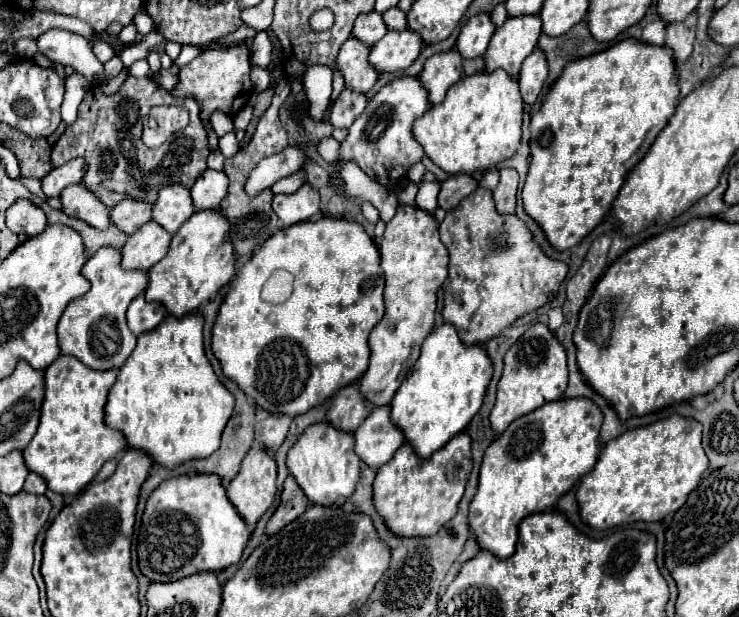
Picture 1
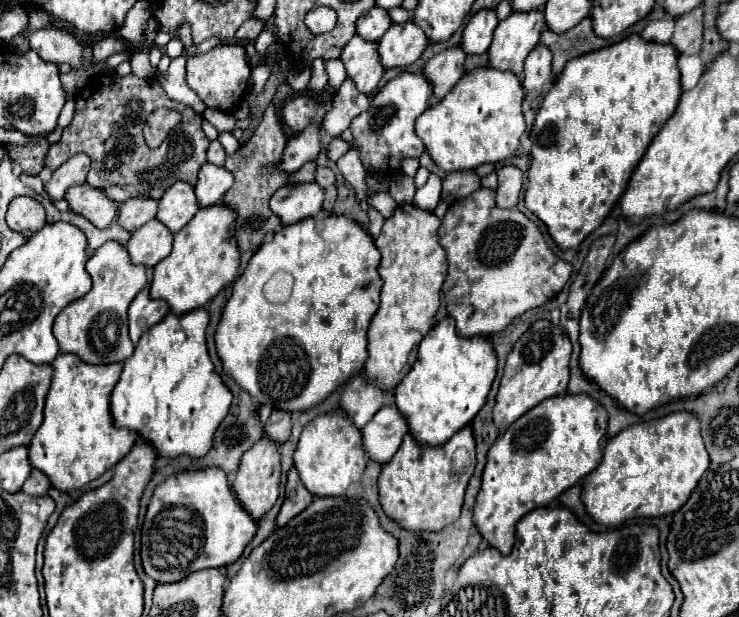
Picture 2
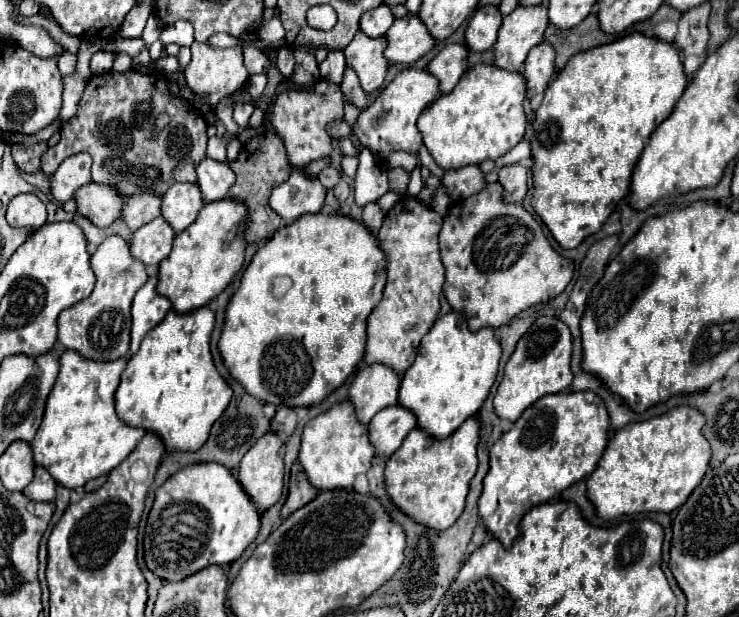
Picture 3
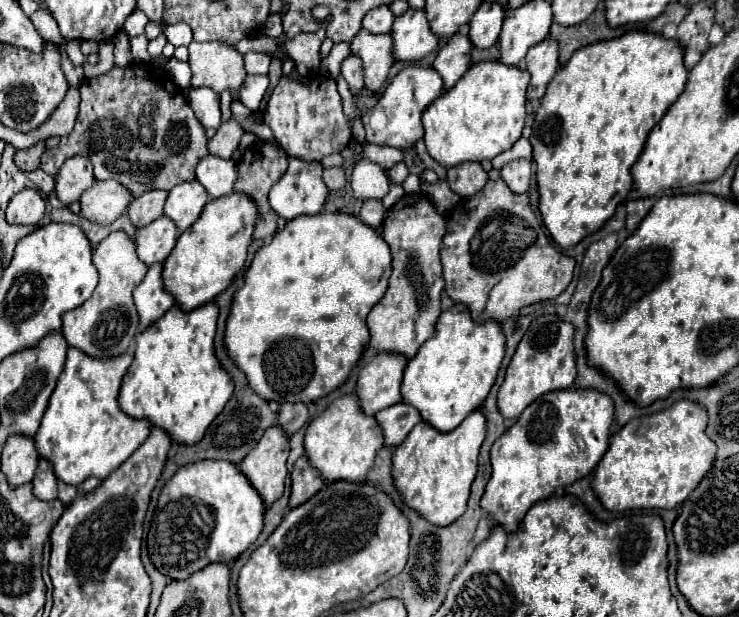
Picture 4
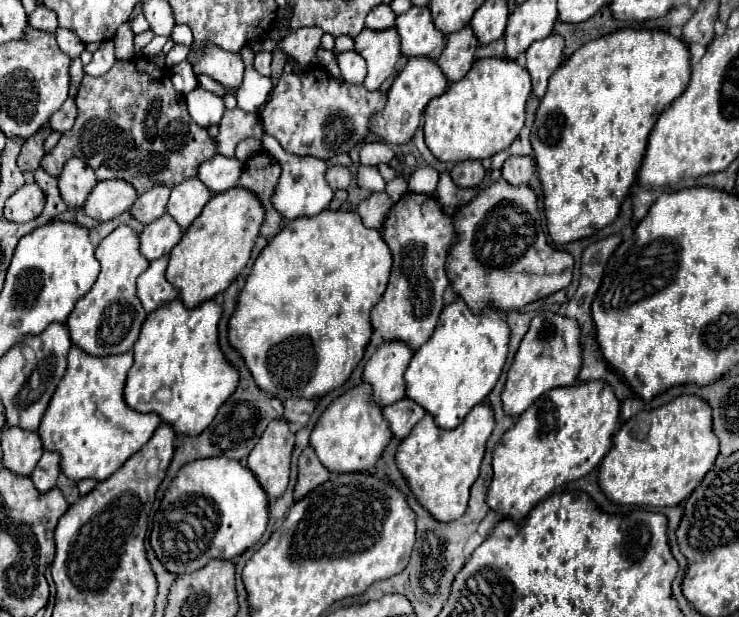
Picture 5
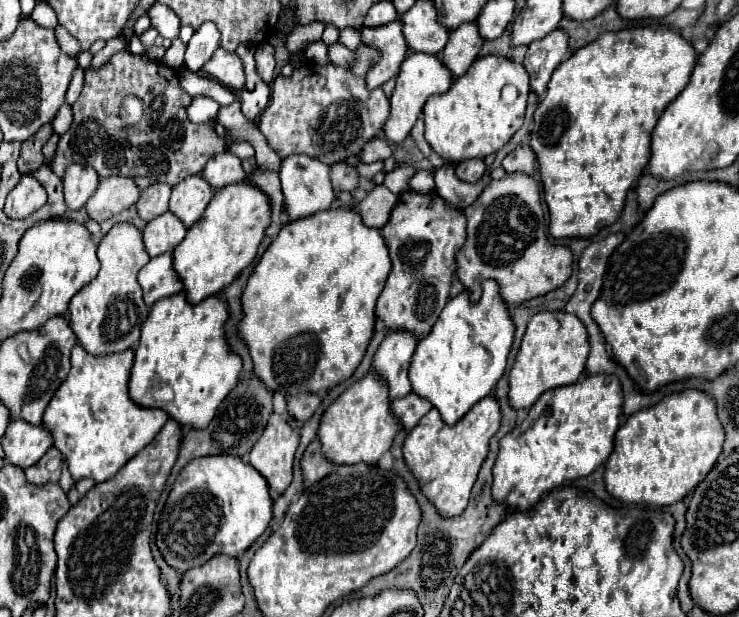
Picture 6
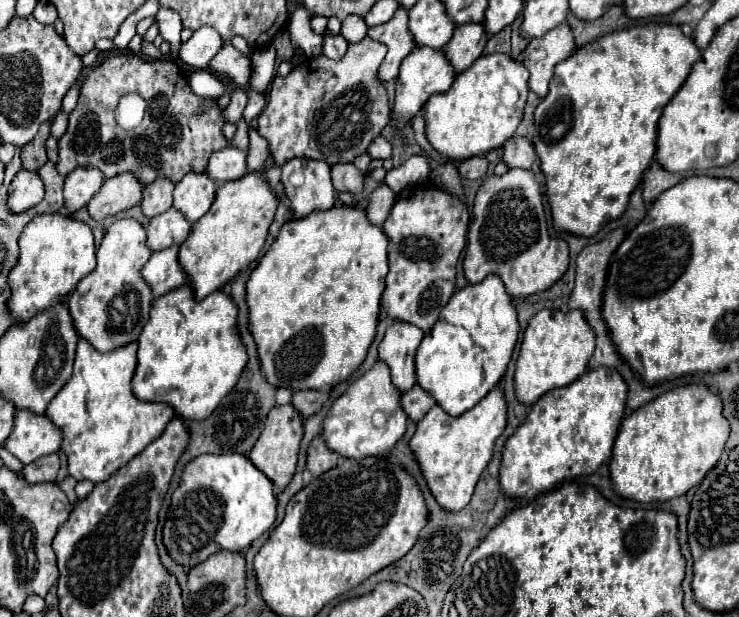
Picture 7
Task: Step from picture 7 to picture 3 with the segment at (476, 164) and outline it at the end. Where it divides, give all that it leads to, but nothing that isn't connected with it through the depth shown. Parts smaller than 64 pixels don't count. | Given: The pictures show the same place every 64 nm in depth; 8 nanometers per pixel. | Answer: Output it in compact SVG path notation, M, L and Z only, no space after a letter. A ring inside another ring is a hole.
M470 164L456 170L448 170L442 178L442 184L454 200L460 200L468 198L470 194L478 194L486 186L486 180L480 166Z

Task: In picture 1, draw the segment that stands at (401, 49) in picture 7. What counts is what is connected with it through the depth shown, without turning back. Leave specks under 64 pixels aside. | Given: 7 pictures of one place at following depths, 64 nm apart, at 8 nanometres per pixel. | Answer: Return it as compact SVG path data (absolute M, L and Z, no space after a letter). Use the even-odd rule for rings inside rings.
M348 38L336 58L336 66L344 74L346 86L362 94L372 90L372 86L380 76L368 62L368 54L370 46L366 46L358 38Z

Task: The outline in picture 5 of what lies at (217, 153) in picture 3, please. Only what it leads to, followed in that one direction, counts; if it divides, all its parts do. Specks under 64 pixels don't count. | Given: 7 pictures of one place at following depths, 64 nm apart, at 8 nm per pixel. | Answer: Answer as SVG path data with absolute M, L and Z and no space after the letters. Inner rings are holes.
M240 108L226 110L222 120L220 120L220 134L216 136L218 140L218 152L222 156L234 156L234 148L242 140L258 140L262 142L264 130L260 126L258 114L248 114Z

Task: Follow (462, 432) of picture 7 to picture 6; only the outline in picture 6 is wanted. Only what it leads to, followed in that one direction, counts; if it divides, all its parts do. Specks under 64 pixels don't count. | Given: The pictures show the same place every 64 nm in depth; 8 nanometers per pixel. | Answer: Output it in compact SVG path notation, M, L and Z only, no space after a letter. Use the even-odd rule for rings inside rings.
M490 394L466 412L462 420L448 426L440 412L432 408L408 434L404 442L404 460L420 480L426 498L440 510L442 516L458 516L470 498L478 470L488 456L490 438L500 430L502 412L498 400Z

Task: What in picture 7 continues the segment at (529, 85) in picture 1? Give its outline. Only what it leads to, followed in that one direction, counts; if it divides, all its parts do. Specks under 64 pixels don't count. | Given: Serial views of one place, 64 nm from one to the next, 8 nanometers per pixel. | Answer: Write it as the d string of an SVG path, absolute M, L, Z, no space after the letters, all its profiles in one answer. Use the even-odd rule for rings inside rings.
M560 24L548 34L532 38L524 52L524 66L530 72L530 90L538 96L546 96L554 66L574 50L576 44L572 42L572 30L568 30L568 24Z

